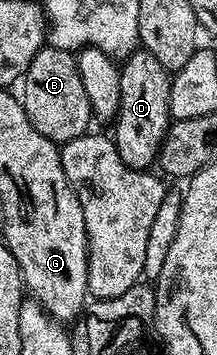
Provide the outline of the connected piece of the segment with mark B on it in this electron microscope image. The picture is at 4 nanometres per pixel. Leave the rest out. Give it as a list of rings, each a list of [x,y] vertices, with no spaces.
[[[46,44],[31,60],[23,81],[20,83],[19,99],[25,108],[27,120],[35,131],[58,144],[75,140],[90,129],[89,122],[94,121],[93,109],[87,100],[87,88],[83,88],[83,79],[79,77],[76,57],[70,51]]]

